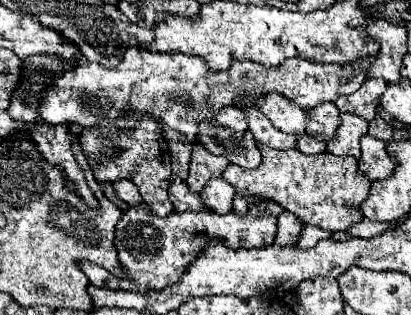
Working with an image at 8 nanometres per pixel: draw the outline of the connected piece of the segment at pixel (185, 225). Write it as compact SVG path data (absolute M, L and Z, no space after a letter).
M146 205L128 207L116 227L116 249L120 263L126 269L126 279L118 279L100 265L88 261L82 261L82 271L92 285L98 285L98 289L122 289L134 293L146 293L146 289L166 289L166 285L178 283L178 277L182 277L182 273L190 267L190 261L194 261L194 257L198 257L198 251L202 251L210 243L222 241L222 245L230 249L252 249L274 243L278 229L276 221L276 215L254 217L250 213L238 215L236 211L228 211L226 215L210 211L186 211L170 213L168 217L160 219L150 213Z

